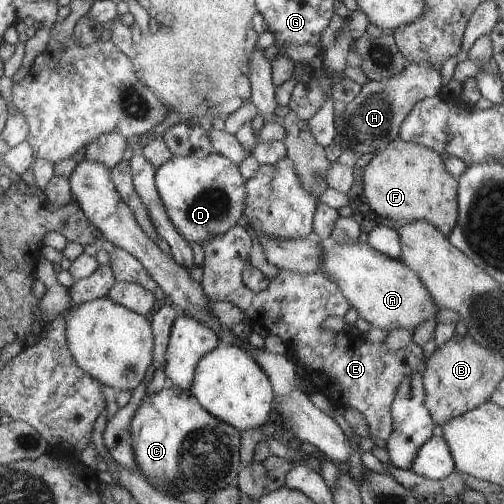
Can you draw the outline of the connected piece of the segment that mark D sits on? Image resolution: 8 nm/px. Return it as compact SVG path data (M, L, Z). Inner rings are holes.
M210 152L206 158L174 155L155 173L156 191L168 218L184 239L199 245L210 236L224 234L243 222L247 194L245 185L239 166L216 152Z

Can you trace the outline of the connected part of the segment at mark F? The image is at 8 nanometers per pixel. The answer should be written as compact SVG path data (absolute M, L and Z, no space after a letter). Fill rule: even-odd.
M399 137L390 142L386 148L376 152L372 160L364 170L364 197L368 205L384 218L390 218L400 226L408 222L425 221L432 224L442 235L448 237L454 229L457 222L457 179L449 174L444 166L442 156L430 148L413 144L412 142L403 142Z

